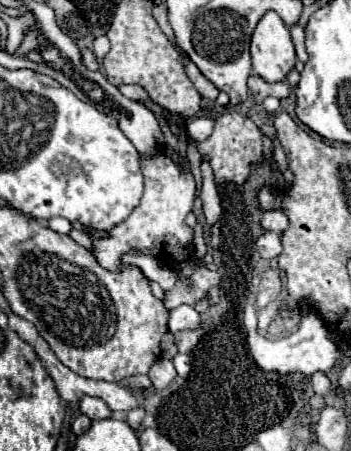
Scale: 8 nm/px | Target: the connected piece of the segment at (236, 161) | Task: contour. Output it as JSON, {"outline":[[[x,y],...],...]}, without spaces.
{"outline":[[[169,112],[169,128],[175,136],[187,136],[189,142],[193,142],[201,154],[201,160],[207,160],[213,168],[213,180],[217,186],[223,184],[243,184],[249,178],[251,166],[253,164],[263,164],[265,162],[265,152],[263,152],[263,134],[261,130],[255,126],[255,122],[239,112],[225,112],[221,116],[217,116],[215,120],[215,130],[213,134],[203,140],[203,142],[195,142],[189,138],[185,126],[183,126],[183,118],[179,114]]]}

